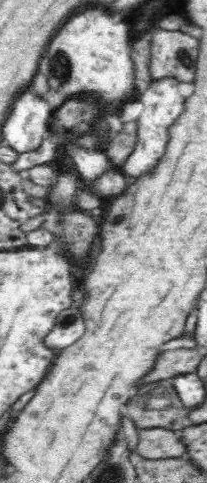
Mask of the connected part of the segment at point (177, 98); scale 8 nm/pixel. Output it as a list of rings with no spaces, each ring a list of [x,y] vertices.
[[[171,75],[166,78],[153,79],[148,87],[139,93],[138,99],[142,102],[143,112],[137,119],[137,143],[123,165],[128,180],[149,174],[149,171],[154,169],[154,165],[158,163],[158,159],[164,155],[166,144],[170,141],[168,129],[180,117],[185,107],[186,98],[178,92],[179,82]]]

